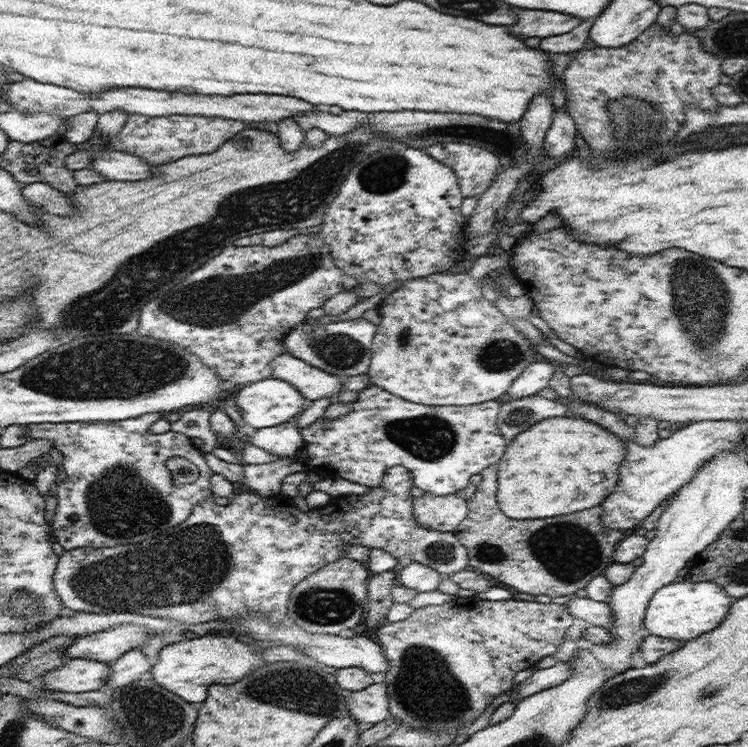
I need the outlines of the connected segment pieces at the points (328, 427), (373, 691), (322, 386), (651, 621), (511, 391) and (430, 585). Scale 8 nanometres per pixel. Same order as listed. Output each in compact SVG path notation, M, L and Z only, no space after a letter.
M369 383L351 403L352 412L340 418L319 419L299 429L304 439L304 448L294 457L306 462L308 469L323 479L338 477L364 486L379 487L386 470L400 465L411 472L414 486L436 496L446 496L466 488L470 476L481 473L488 466L498 464L500 456L504 456L506 442L497 429L501 400L466 406L426 406L405 401L404 398Z
M385 681L372 683L359 691L352 691L352 694L345 699L345 703L349 710L348 714L352 715L363 727L383 721L391 714L388 710Z
M287 352L276 355L271 367L272 377L292 384L308 402L319 398L334 398L345 390L345 379L328 374Z
M685 580L667 584L650 599L644 617L644 626L650 635L691 641L714 630L727 617L732 597L715 582Z
M549 360L530 363L512 383L512 386L508 388L504 399L512 400L529 397L544 390L548 387L548 382L554 374L555 367L555 363Z
M403 562L396 583L417 590L418 593L438 590L443 576L433 568L416 562Z

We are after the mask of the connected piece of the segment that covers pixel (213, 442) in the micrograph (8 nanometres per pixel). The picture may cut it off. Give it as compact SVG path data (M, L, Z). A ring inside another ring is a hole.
M190 410L190 412L182 413L180 420L171 423L171 430L203 440L203 444L199 446L203 453L211 453L214 448L220 446L221 439L212 430L210 424L211 412L206 410Z

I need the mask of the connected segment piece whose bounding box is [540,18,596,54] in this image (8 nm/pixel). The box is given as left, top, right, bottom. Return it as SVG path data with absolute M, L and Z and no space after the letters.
M585 18L576 28L566 34L559 34L544 38L540 48L546 52L562 52L570 54L590 44L589 32L596 18Z

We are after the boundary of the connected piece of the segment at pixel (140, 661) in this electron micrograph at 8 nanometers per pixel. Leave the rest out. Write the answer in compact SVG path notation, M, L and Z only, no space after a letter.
M140 649L125 652L120 658L109 663L111 673L105 686L113 689L126 686L143 675L150 675L153 660Z

